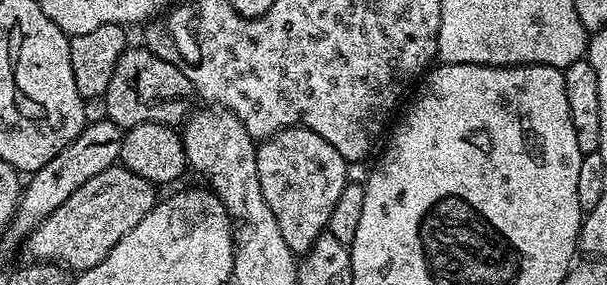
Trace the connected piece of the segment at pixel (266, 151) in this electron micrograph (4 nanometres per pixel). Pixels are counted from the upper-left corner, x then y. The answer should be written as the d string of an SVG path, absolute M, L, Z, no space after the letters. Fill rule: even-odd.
M292 126L272 134L258 145L257 167L263 200L267 200L267 208L275 212L275 221L279 223L279 232L283 232L283 240L287 240L287 248L291 248L297 256L308 254L313 241L326 233L331 220L331 208L335 208L339 196L343 196L343 188L347 184L345 158L339 156L339 152L335 152L335 148L331 148L331 144L327 144L319 132L311 132L305 126Z

